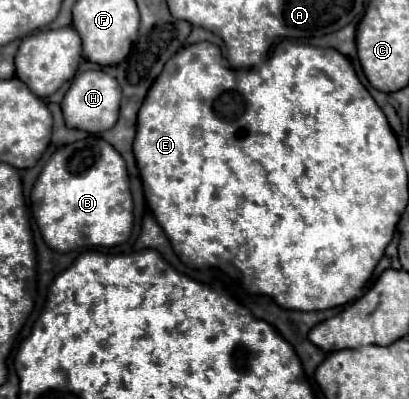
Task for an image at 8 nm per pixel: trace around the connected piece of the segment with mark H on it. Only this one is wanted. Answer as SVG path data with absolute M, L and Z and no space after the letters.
M91 69L73 79L69 91L63 97L61 109L63 109L67 127L83 129L89 133L99 133L115 125L119 117L119 101L121 101L121 87L117 85L117 79L105 73L103 69Z

